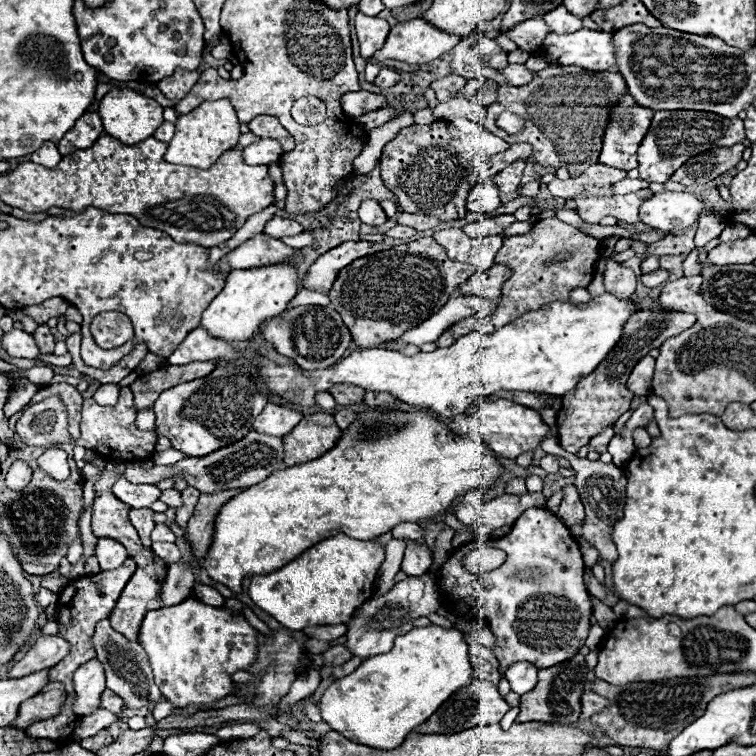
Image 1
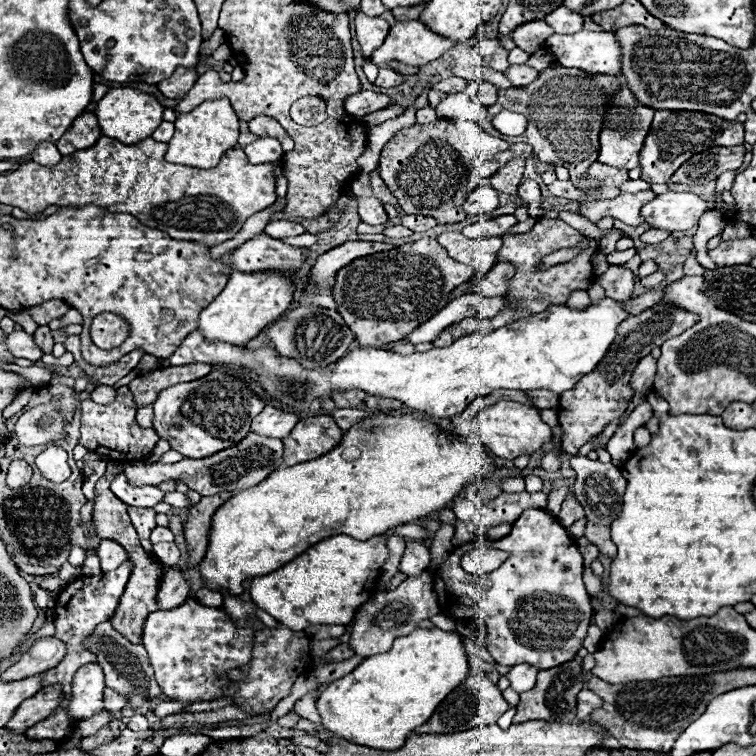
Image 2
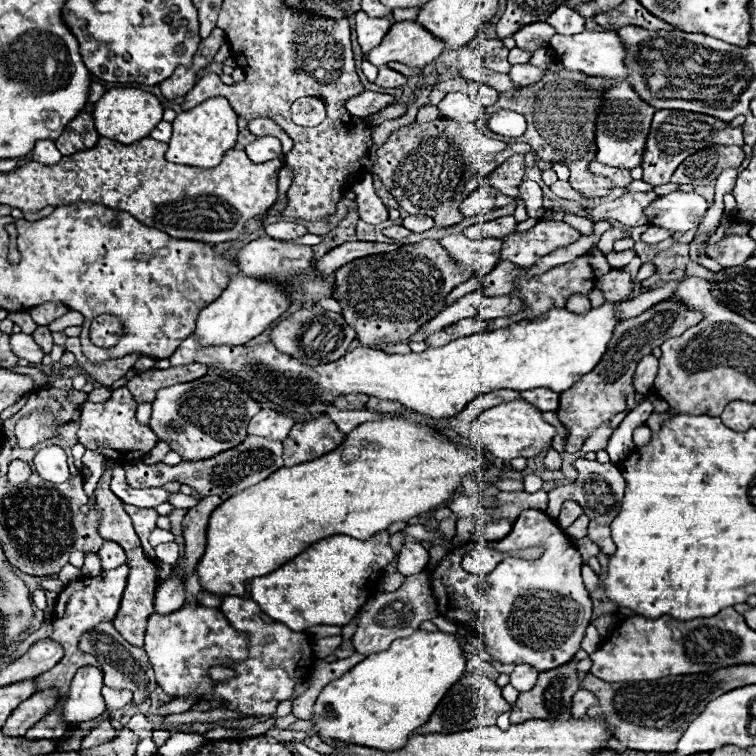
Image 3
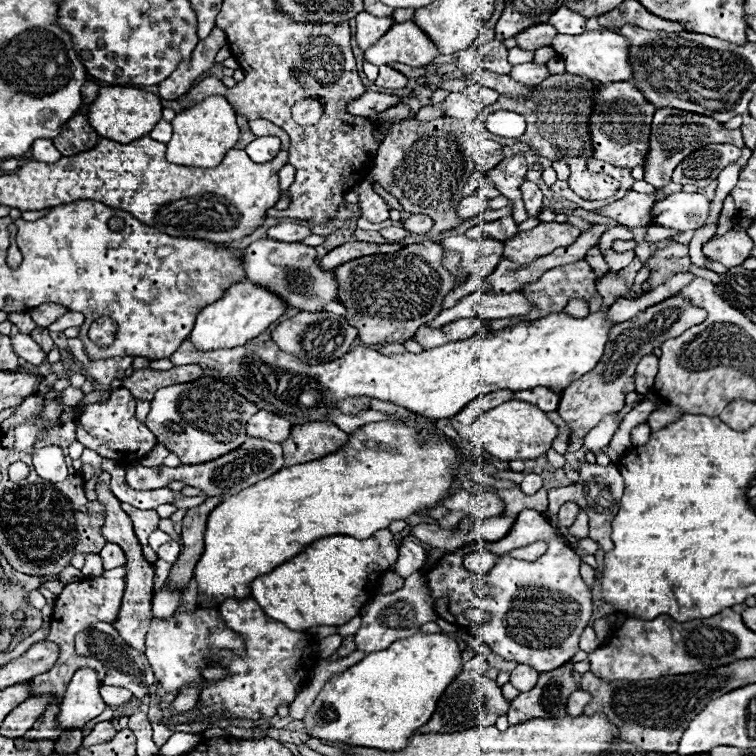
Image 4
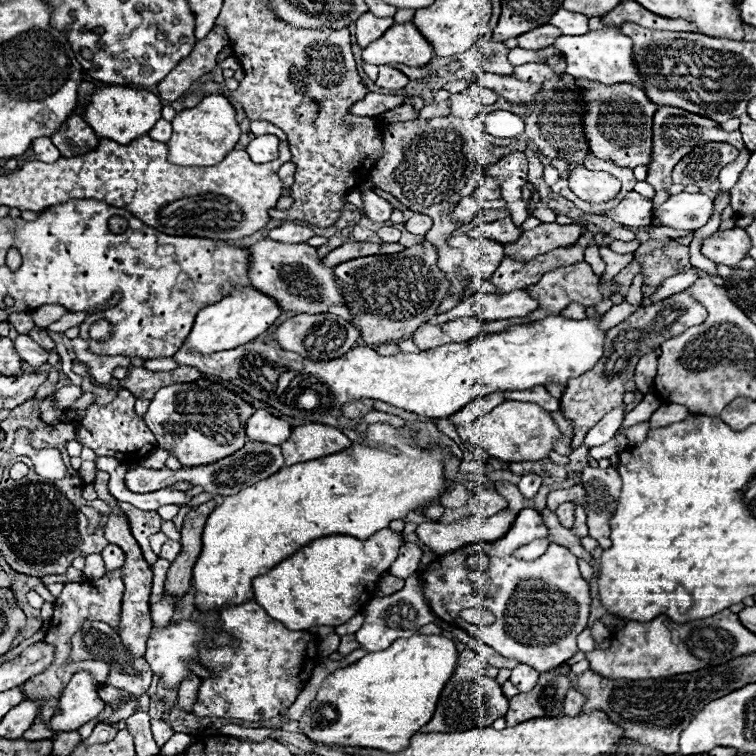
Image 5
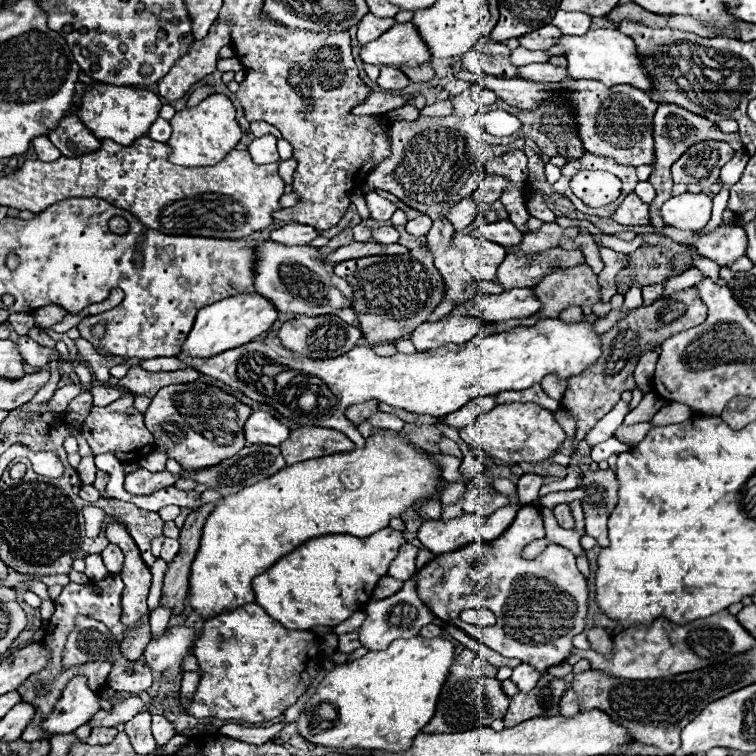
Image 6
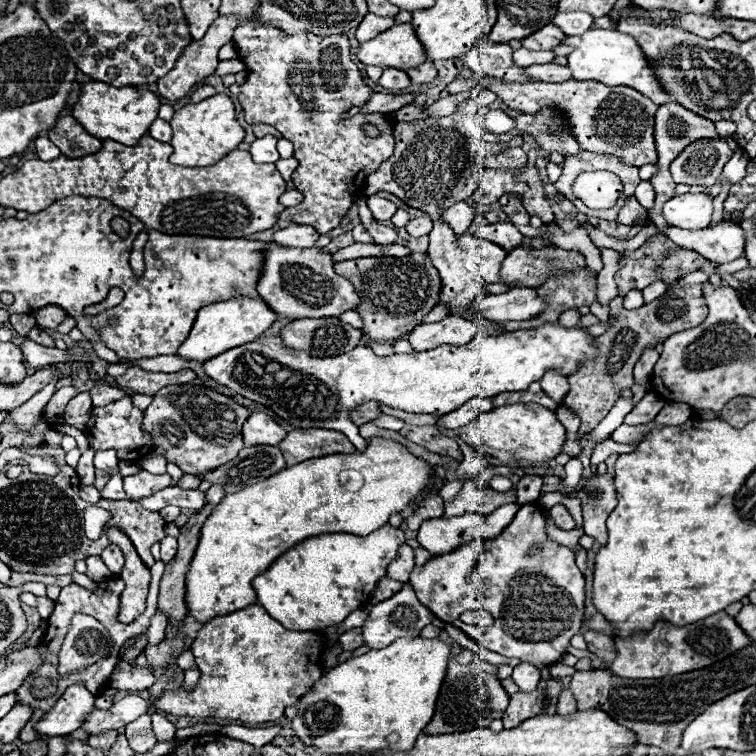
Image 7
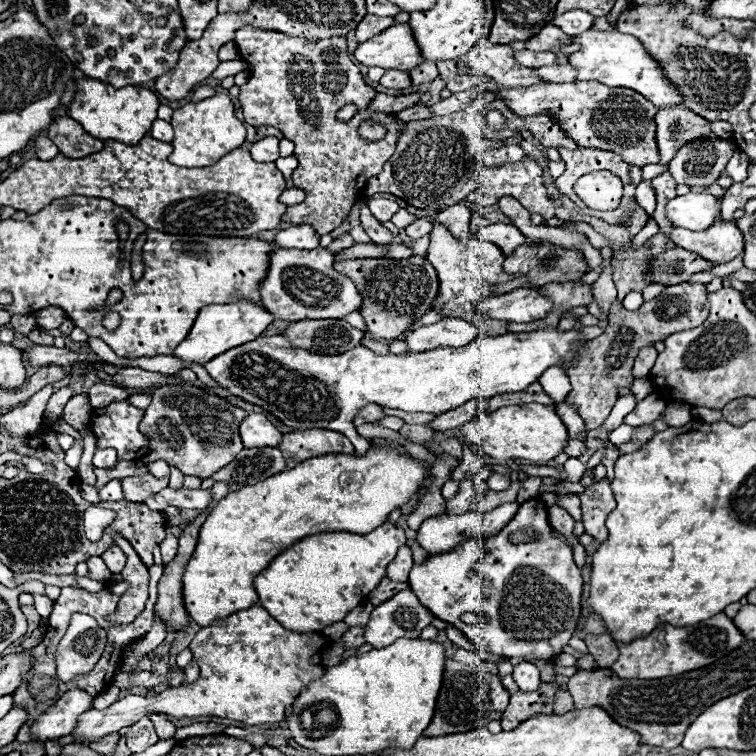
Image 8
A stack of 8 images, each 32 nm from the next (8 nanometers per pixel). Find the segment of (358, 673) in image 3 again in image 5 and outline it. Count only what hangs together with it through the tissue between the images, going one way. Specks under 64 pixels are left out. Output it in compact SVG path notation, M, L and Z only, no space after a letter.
M416 634L412 638L398 638L390 648L382 652L370 652L358 662L336 670L330 674L322 688L318 690L314 702L306 708L300 718L302 732L316 742L326 746L358 746L358 748L378 748L386 752L406 750L410 738L432 718L438 696L450 676L458 666L458 650L452 640L446 636L422 636Z

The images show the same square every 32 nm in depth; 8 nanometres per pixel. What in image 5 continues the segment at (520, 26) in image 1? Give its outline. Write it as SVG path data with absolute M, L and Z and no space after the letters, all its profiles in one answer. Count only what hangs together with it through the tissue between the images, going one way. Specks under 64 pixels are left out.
M544 24L544 26L532 28L530 32L524 32L522 36L518 36L518 46L524 50L542 50L554 44L558 34L560 34L558 28L554 28L552 24Z

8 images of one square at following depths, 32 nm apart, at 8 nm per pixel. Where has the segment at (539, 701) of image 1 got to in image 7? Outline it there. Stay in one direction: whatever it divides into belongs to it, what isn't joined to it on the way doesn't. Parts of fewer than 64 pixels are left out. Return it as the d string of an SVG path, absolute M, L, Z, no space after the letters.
M548 678L548 680L540 680L538 688L532 692L516 692L510 696L510 706L504 712L504 728L514 728L520 722L540 716L540 714L548 714L548 716L556 716L556 702L558 696L562 692L562 682L558 682L556 678Z

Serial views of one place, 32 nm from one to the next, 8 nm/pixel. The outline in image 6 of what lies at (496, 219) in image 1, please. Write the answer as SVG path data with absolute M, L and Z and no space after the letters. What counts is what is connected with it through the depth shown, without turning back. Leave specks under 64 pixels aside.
M500 220L492 224L482 224L478 230L472 232L472 236L482 236L486 240L494 240L502 246L514 246L522 240L522 232L510 222L510 220Z

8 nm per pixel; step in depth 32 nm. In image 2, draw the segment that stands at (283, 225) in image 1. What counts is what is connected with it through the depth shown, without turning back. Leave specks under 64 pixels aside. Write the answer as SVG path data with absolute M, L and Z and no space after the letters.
M272 220L264 228L264 234L272 238L288 238L288 236L304 234L304 232L306 232L304 226L300 226L298 222L290 222L290 220Z

